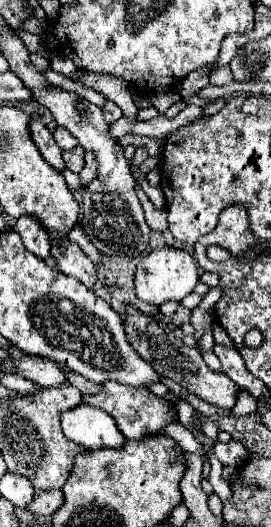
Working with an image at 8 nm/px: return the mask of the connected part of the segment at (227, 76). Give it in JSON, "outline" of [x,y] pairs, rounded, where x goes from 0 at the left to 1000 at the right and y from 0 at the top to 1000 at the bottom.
{"outline":[[[845,121],[838,125],[801,125],[771,137],[771,152],[786,163],[823,163],[823,159],[845,159],[860,152],[860,140],[852,140],[852,129]]]}

